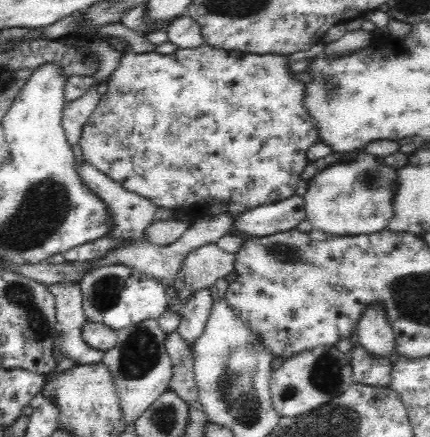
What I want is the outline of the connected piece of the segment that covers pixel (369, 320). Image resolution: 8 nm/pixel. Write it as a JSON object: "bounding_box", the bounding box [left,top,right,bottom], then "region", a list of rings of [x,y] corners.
{"bounding_box":[357,305,396,359],"region":[[[370,305],[361,315],[357,325],[359,344],[375,359],[393,359],[396,350],[396,338],[385,309],[381,305]]]}

